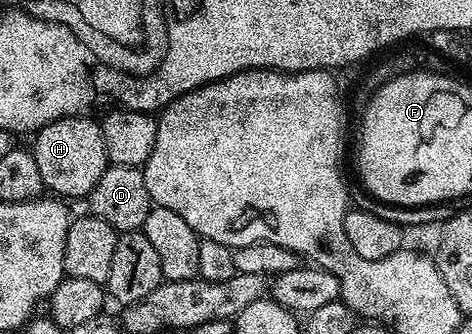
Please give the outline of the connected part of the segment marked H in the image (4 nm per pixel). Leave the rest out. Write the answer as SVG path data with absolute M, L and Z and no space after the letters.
M93 116L80 118L60 118L47 124L32 135L31 153L35 165L39 167L39 176L43 180L45 190L50 195L62 199L84 199L99 184L99 176L111 165L107 156L107 148L103 144L101 123Z

